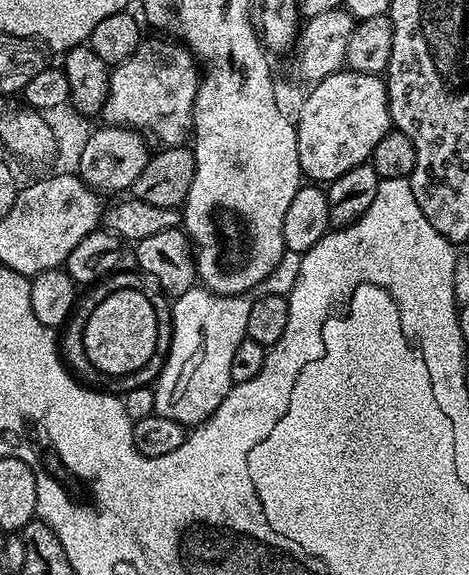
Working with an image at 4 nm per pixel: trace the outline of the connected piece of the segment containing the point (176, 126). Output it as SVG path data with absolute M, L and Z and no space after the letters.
M152 34L149 40L148 37L141 39L134 54L130 54L130 58L111 69L108 77L108 97L102 109L103 123L108 126L135 128L149 137L157 136L161 140L160 144L164 146L183 145L192 132L192 107L196 101L200 78L198 61L183 44L156 34Z

